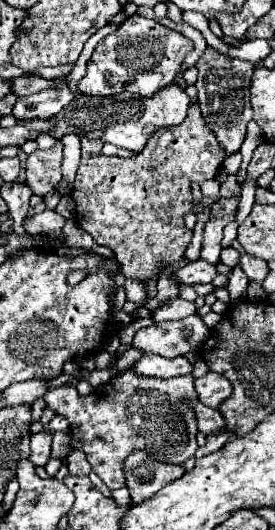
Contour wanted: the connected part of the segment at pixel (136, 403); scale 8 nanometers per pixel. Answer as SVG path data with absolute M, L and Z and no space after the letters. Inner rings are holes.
M128 368L88 396L80 396L72 384L62 384L46 392L44 400L52 412L70 422L72 446L86 454L94 474L110 490L126 486L122 464L134 450L144 450L158 462L178 466L198 450L198 424L192 406L192 402L198 402L198 396L192 374L158 380L154 376L134 376L134 368Z

